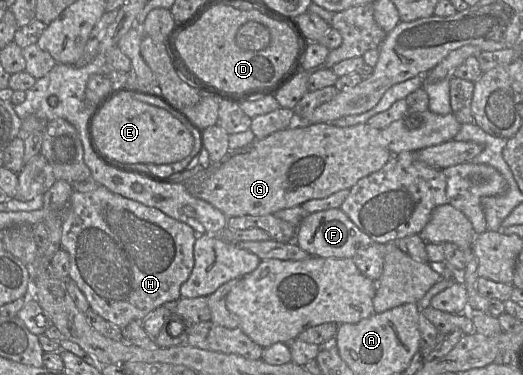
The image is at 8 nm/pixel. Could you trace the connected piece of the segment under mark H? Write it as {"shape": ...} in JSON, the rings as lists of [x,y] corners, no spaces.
{"shape":[[[99,186],[88,192],[72,191],[66,218],[62,225],[61,248],[65,249],[70,257],[69,277],[83,292],[90,308],[111,324],[123,328],[133,320],[143,320],[150,312],[166,302],[178,301],[181,298],[180,287],[189,278],[194,266],[194,244],[197,237],[198,234],[195,230],[186,223],[171,218],[157,208],[143,205],[138,201],[114,193],[104,186]]]}

